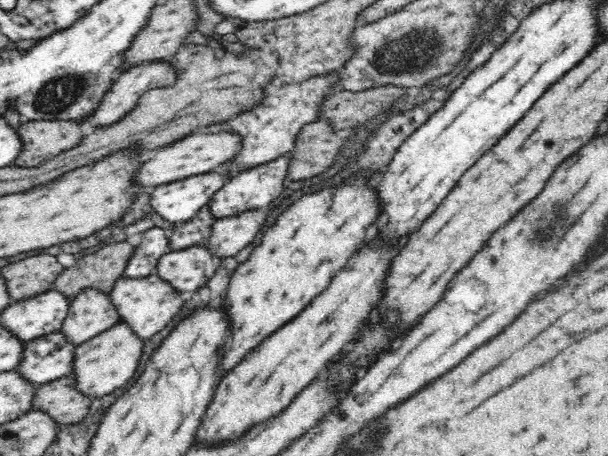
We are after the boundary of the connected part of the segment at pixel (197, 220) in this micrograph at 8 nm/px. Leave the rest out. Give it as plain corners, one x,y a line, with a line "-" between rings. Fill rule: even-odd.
203,207
200,212
193,215
192,219
189,219
185,223
177,224
173,229
172,235
169,239
169,251
181,251
191,246
201,246
211,235
214,218
211,216
208,207

